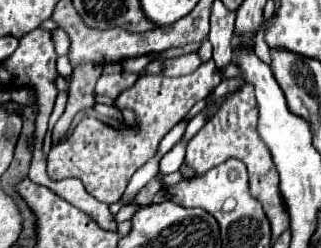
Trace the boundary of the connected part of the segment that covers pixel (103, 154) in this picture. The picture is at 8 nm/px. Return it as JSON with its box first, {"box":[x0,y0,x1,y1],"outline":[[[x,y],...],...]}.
{"box":[47,59,221,205],"outline":[[[213,59],[201,63],[197,71],[183,77],[139,77],[139,81],[129,87],[129,91],[123,91],[115,101],[117,111],[123,111],[125,107],[135,113],[135,125],[125,125],[123,119],[113,119],[123,127],[107,125],[99,119],[83,119],[65,141],[51,149],[47,157],[49,177],[53,181],[77,177],[83,181],[87,193],[91,193],[95,199],[107,205],[119,201],[133,173],[155,157],[167,131],[219,83],[221,71],[215,67]]]}

